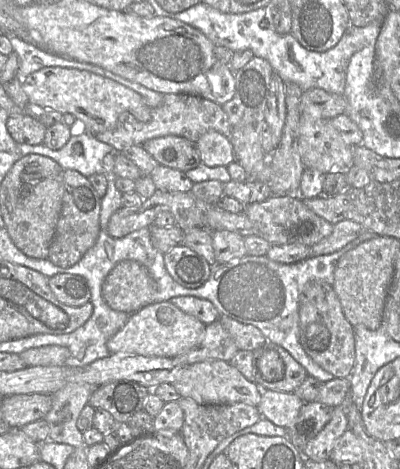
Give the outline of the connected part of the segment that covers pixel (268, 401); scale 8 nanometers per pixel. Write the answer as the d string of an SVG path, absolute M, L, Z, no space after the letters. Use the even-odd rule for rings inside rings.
M261 390L261 401L257 408L262 418L287 428L298 417L303 404L304 401L294 392Z

